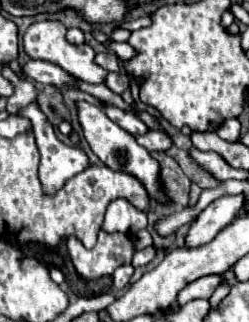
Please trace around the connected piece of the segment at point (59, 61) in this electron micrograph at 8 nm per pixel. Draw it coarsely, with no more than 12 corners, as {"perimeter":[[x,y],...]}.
{"perimeter":[[60,21],[32,23],[22,39],[30,59],[104,83],[90,45],[66,41]]}

